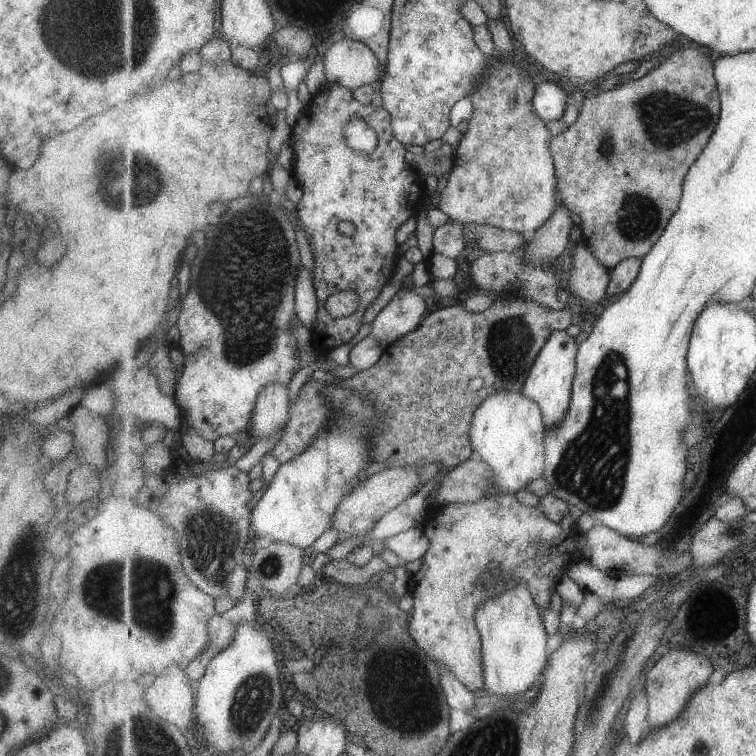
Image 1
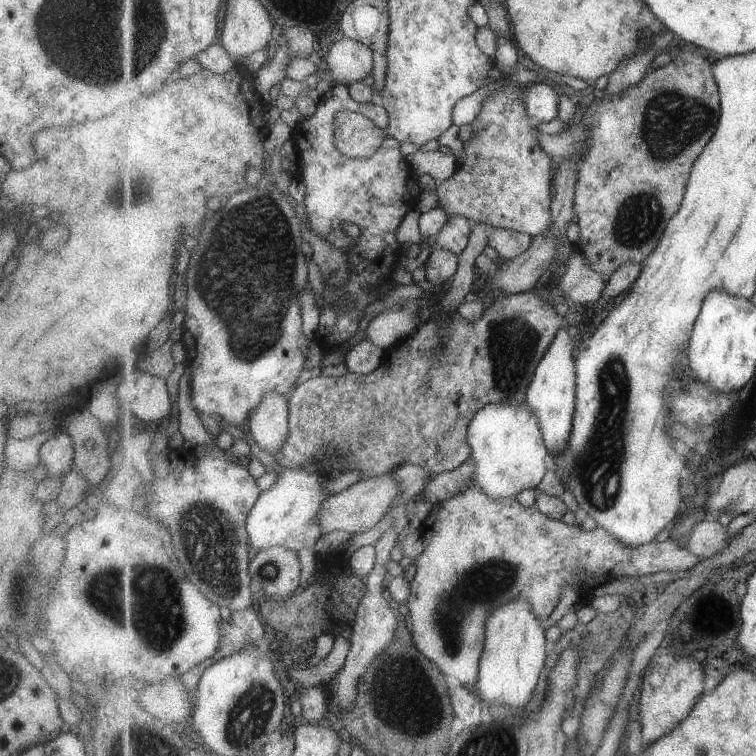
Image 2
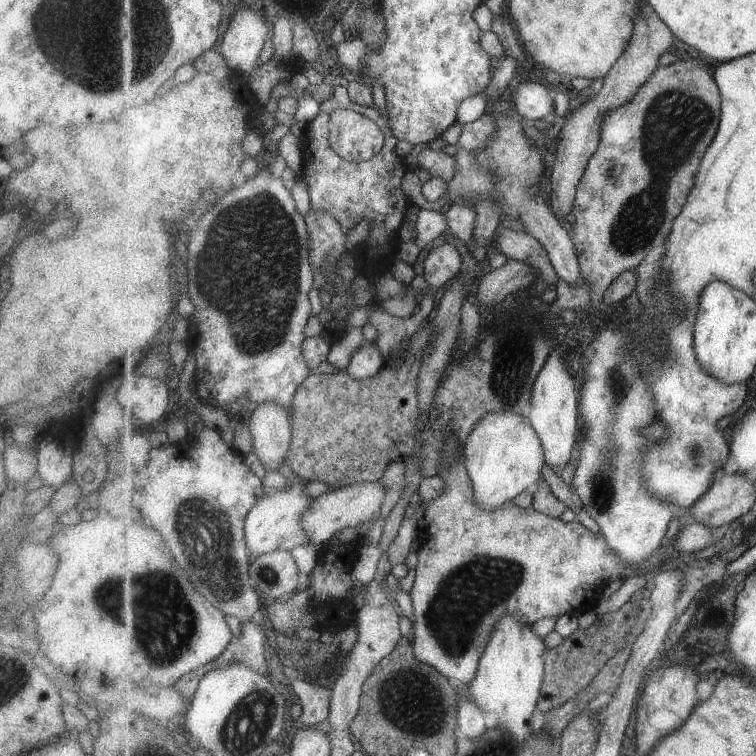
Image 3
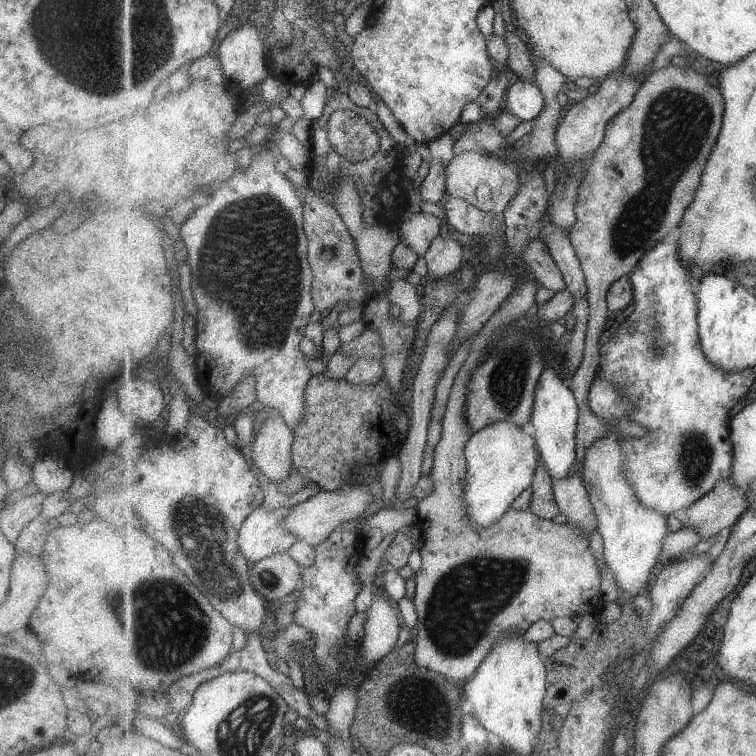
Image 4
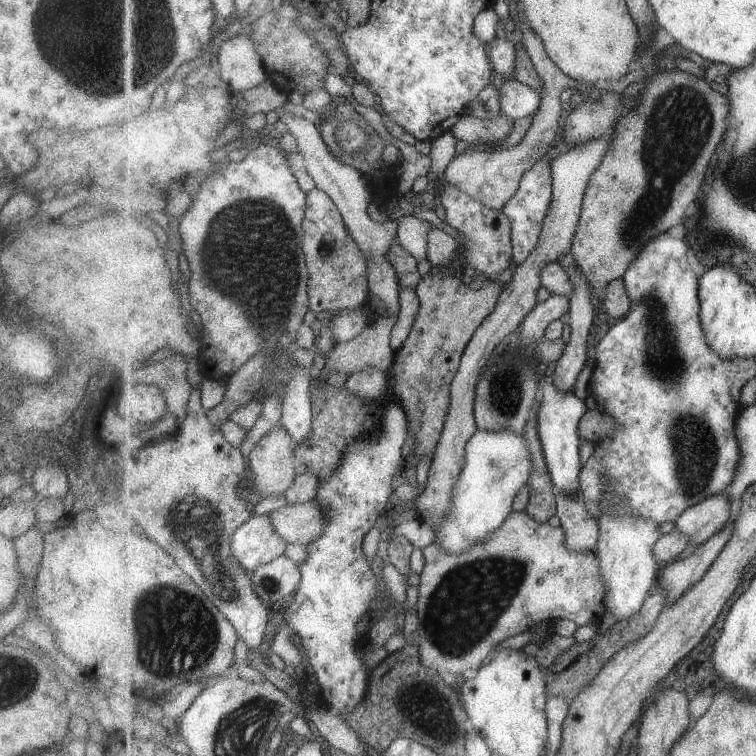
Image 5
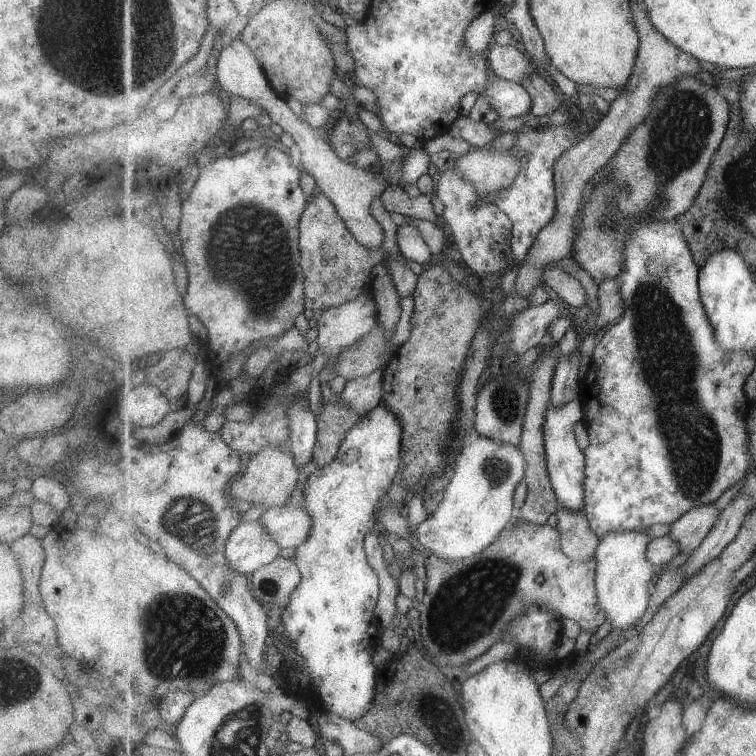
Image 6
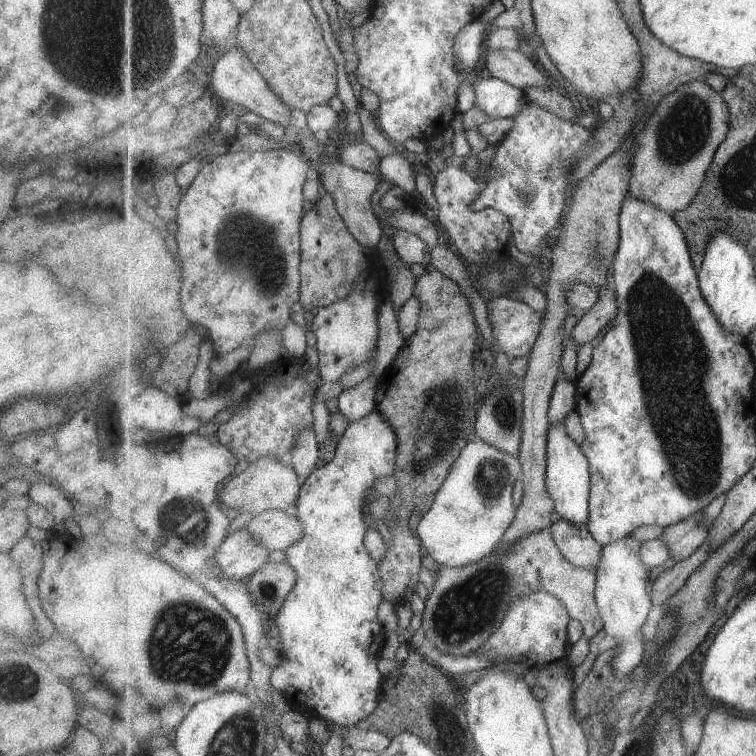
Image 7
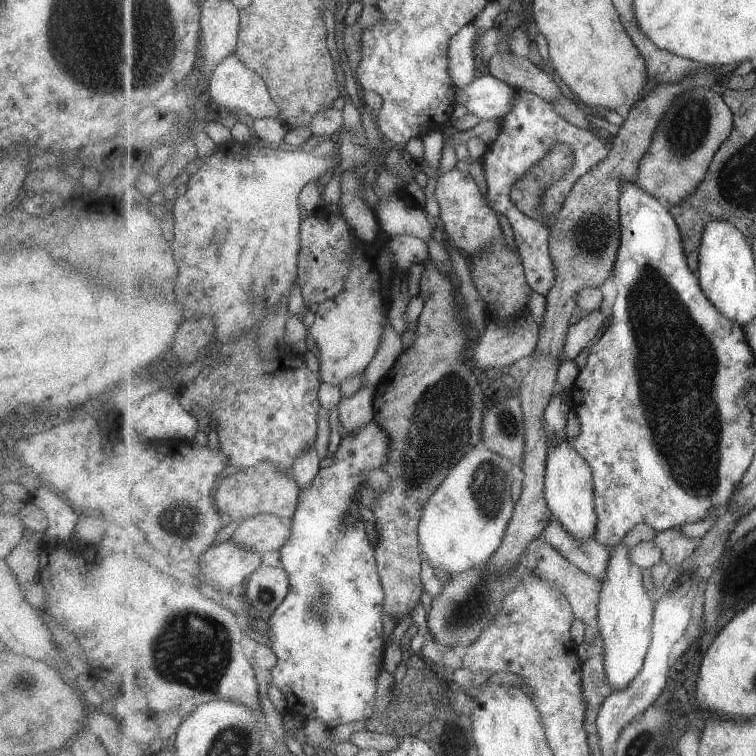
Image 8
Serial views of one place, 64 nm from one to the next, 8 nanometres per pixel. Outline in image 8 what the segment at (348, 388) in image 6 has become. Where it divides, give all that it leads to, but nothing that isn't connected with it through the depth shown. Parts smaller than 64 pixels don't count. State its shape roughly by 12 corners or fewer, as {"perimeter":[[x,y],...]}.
{"perimeter":[[362,386],[338,404],[341,437],[375,418],[376,387]]}

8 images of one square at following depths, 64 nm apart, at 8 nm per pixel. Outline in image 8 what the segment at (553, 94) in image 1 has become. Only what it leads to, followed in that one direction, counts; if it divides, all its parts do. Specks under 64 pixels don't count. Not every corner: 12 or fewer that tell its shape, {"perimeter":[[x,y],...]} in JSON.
{"perimeter":[[489,73],[456,87],[455,103],[482,121],[502,121],[517,91]]}

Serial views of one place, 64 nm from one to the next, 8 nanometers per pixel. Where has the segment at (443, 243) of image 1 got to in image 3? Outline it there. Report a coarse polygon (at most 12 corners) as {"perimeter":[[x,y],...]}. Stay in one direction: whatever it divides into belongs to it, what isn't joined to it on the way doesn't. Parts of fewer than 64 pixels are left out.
{"perimeter":[[449,203],[444,209],[449,235],[469,246],[478,211]]}

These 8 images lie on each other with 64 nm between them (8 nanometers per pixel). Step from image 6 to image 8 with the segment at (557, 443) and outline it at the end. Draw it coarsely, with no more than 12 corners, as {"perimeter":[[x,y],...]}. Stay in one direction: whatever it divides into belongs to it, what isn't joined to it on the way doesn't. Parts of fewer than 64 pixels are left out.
{"perimeter":[[565,438],[550,448],[546,498],[579,542],[597,536],[594,472]]}

